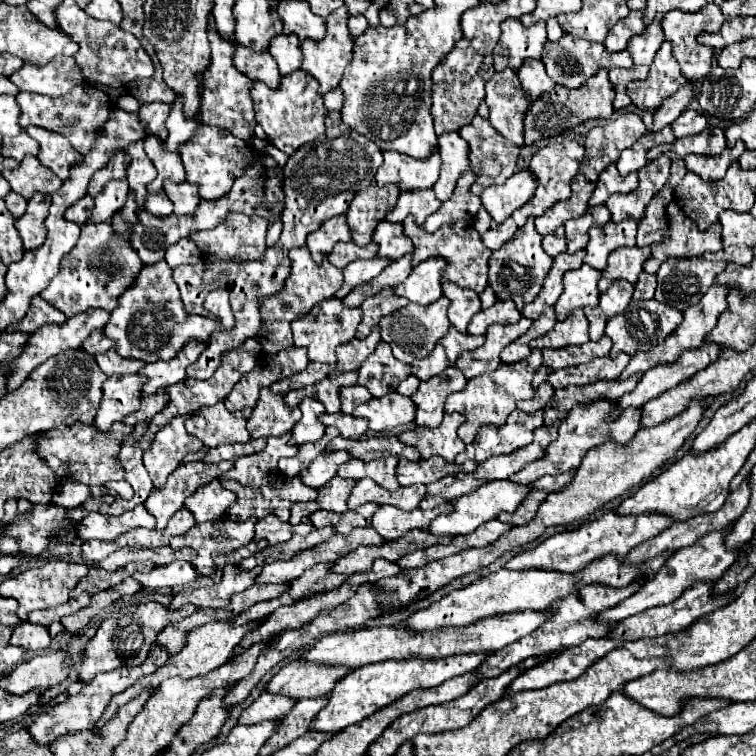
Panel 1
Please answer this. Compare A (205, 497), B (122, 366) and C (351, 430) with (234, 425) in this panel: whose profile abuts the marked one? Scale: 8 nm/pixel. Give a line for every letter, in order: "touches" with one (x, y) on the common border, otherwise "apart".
A: apart
B: apart
C: apart

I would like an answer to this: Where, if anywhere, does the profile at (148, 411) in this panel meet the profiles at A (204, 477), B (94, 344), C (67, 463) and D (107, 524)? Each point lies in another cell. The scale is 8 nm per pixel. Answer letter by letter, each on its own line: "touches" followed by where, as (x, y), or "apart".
A: apart
B: apart
C: touches (127, 424)
D: apart

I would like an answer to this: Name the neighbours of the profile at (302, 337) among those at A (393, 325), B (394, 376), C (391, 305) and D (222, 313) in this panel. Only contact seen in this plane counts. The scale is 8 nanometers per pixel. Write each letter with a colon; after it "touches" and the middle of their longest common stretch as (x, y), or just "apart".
A: apart
B: apart
C: touches (360, 322)
D: apart

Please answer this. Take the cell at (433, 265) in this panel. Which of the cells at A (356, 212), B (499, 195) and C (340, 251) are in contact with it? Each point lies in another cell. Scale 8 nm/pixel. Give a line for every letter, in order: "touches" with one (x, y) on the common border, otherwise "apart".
A: apart
B: apart
C: apart

